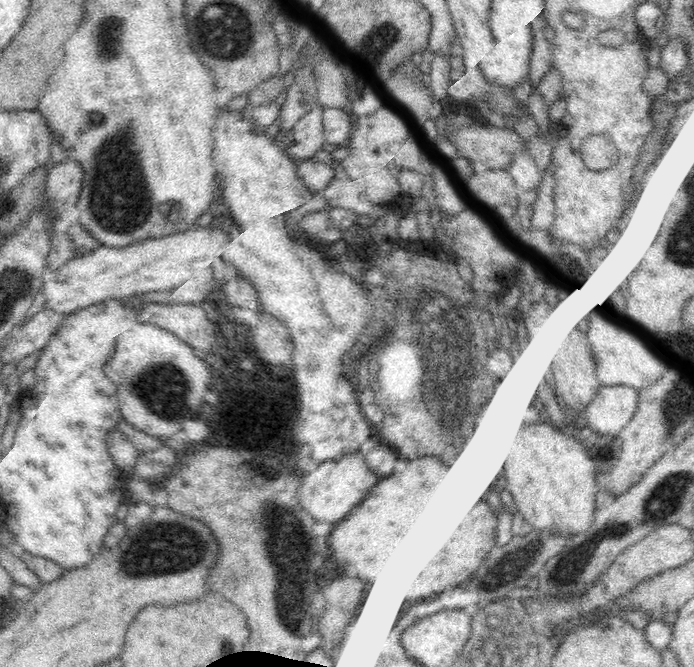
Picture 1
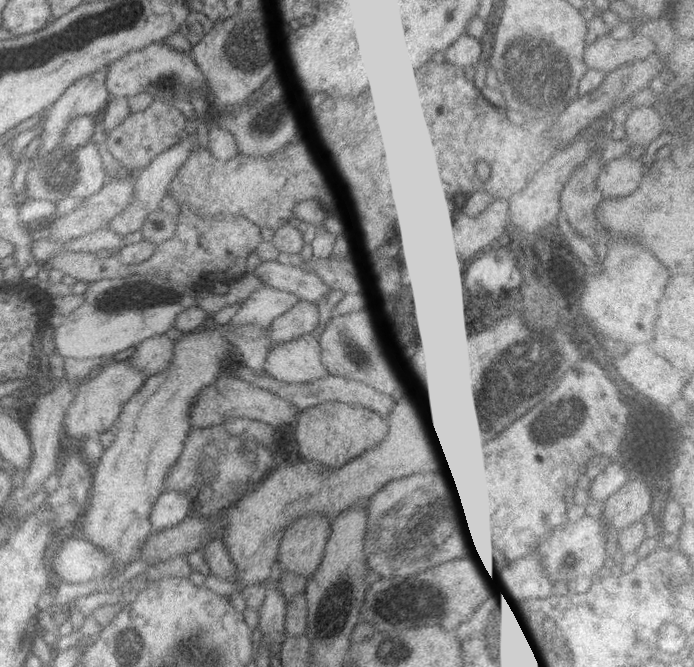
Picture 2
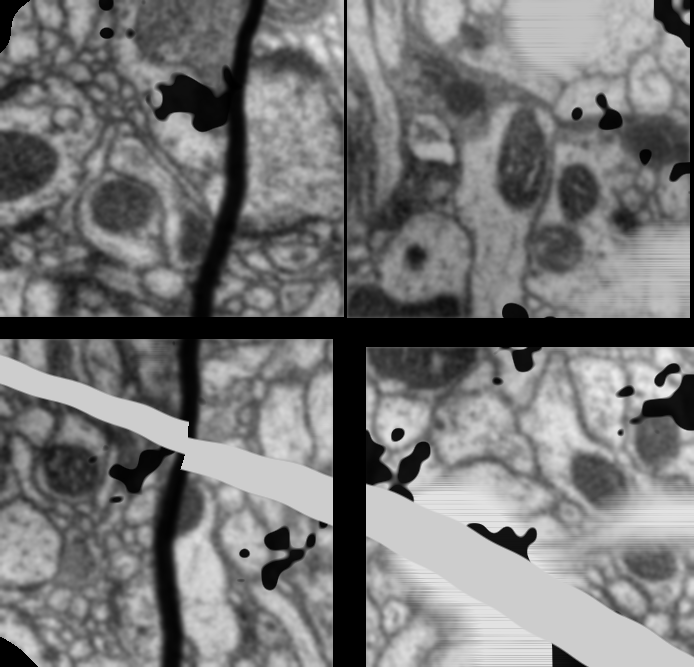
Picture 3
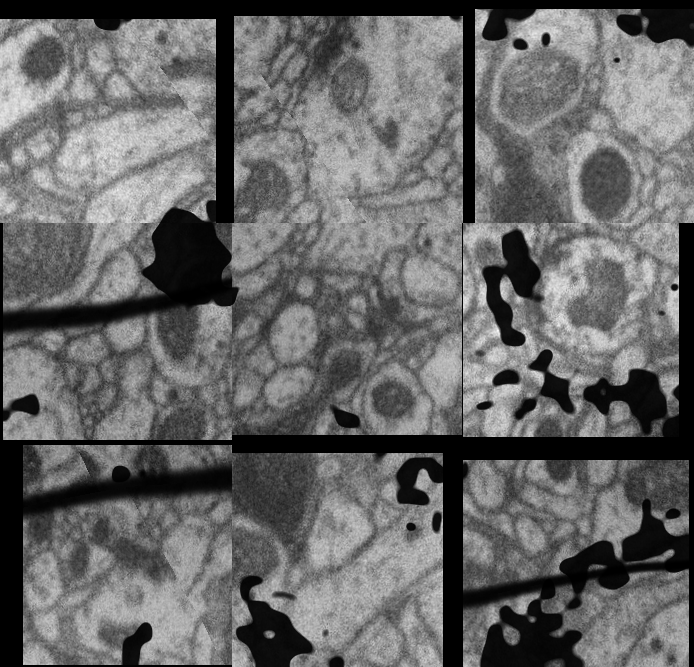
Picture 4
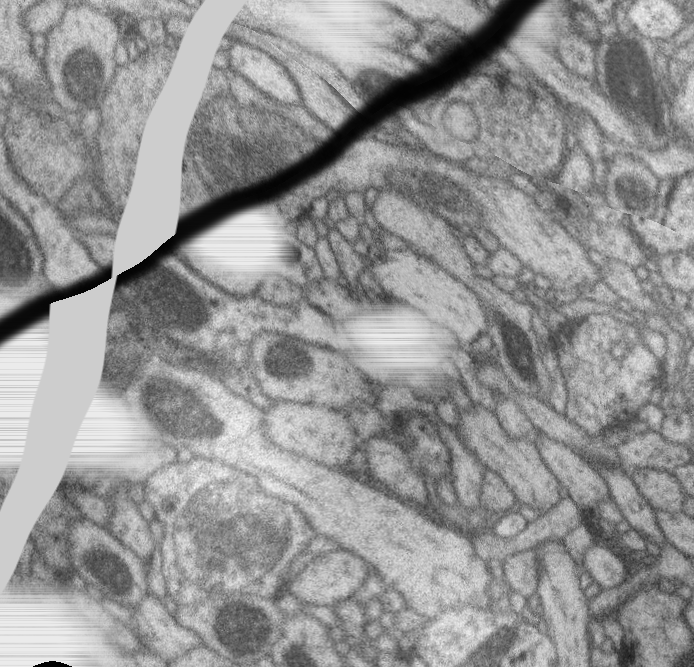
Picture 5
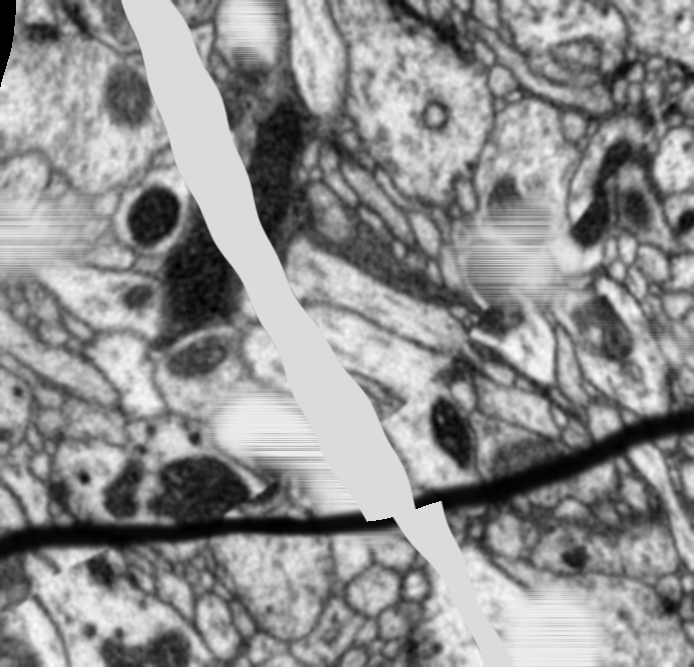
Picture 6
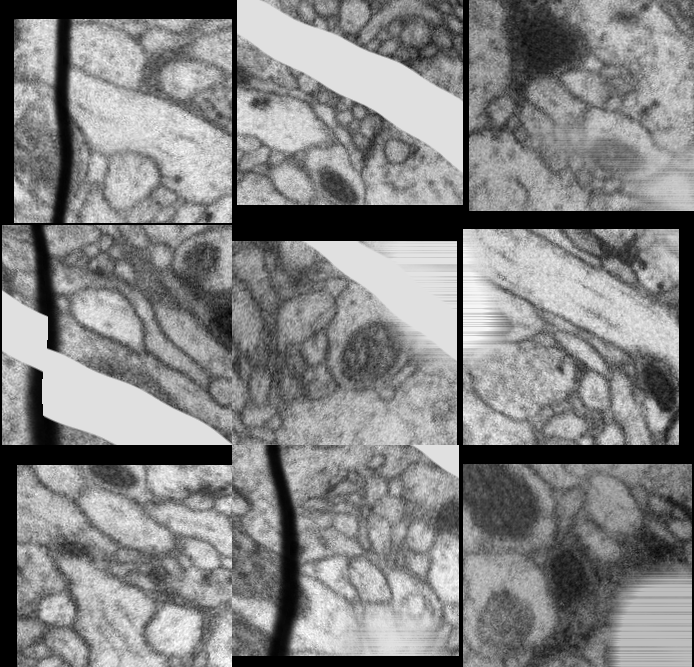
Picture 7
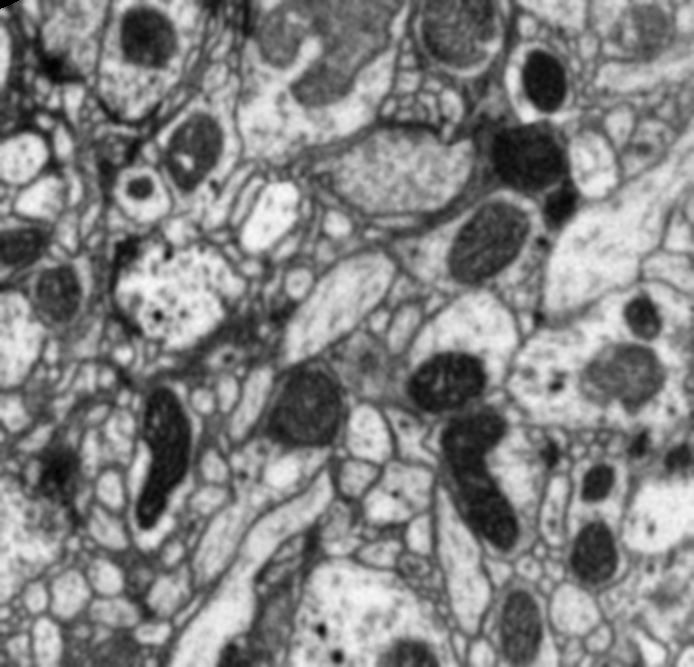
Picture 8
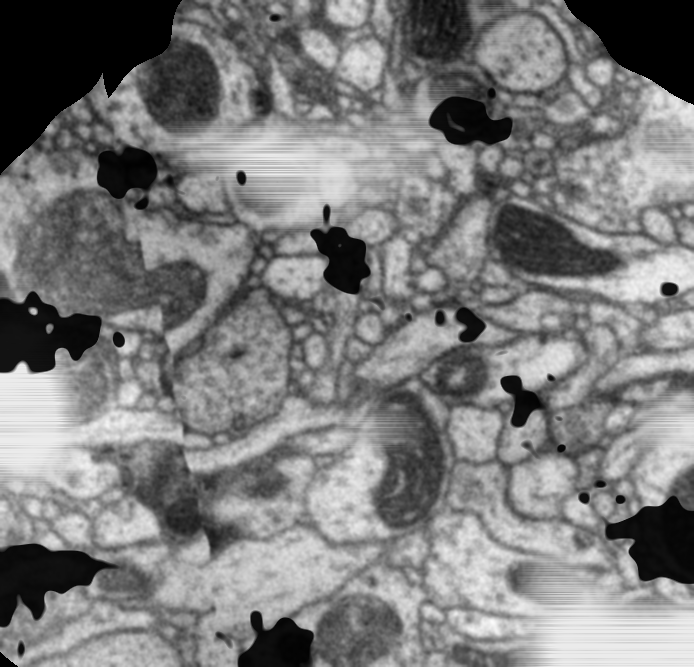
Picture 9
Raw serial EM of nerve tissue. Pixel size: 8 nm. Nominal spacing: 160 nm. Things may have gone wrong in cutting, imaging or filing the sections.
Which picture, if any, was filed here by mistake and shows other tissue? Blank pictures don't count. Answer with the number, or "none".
1

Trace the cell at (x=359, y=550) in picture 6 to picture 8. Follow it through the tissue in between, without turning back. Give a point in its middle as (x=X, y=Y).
(x=419, y=540)

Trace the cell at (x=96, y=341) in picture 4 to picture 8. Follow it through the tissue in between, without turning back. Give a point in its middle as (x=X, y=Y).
(x=380, y=554)

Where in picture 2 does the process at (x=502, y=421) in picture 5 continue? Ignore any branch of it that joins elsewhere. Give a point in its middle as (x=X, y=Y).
(x=151, y=356)

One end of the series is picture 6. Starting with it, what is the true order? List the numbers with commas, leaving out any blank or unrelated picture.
6, 4, 8, 9, 3, 2, 7, 5

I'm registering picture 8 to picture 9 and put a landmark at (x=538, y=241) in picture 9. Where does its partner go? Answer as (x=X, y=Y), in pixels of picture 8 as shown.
(x=168, y=419)

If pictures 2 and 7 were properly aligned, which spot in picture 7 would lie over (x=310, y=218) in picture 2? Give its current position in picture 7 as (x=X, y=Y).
(x=351, y=477)

